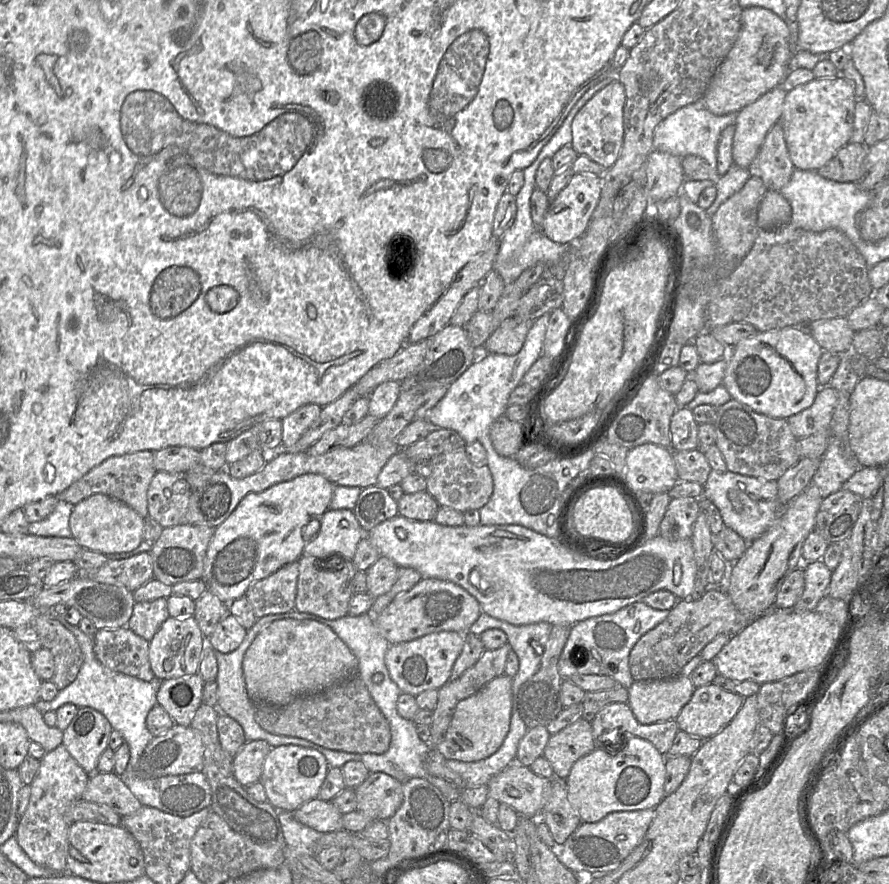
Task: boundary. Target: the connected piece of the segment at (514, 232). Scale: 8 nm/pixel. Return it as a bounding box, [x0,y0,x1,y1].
[493,69,619,284]

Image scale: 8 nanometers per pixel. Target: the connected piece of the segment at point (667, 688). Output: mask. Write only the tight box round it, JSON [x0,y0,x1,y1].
[628,675,694,725]

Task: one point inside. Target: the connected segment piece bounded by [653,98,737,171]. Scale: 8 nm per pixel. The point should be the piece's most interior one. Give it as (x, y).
(692, 130)

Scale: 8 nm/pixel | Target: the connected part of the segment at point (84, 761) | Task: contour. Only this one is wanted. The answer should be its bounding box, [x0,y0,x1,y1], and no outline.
[62,707,112,775]

